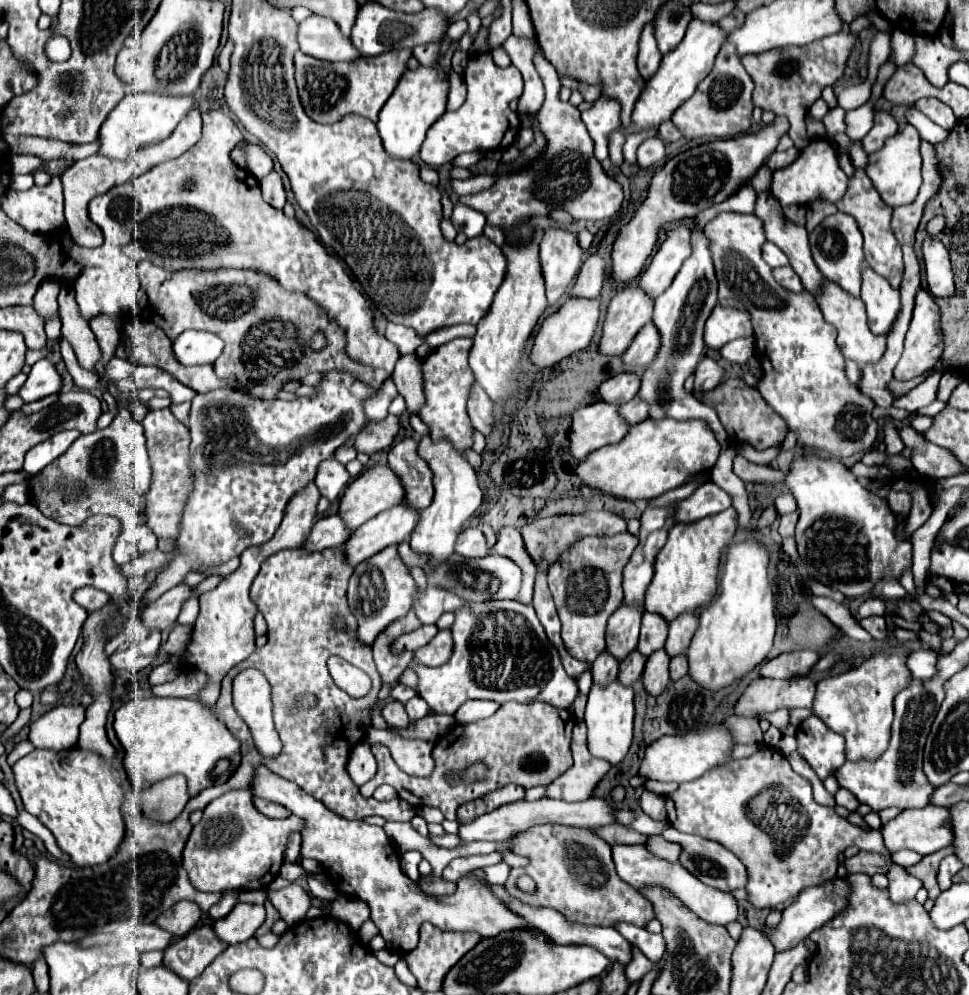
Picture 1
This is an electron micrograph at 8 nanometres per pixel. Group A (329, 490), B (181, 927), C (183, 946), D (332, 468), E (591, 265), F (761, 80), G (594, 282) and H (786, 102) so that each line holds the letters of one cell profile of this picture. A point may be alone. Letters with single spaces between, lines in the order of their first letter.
A D
B
C
E G
F H

